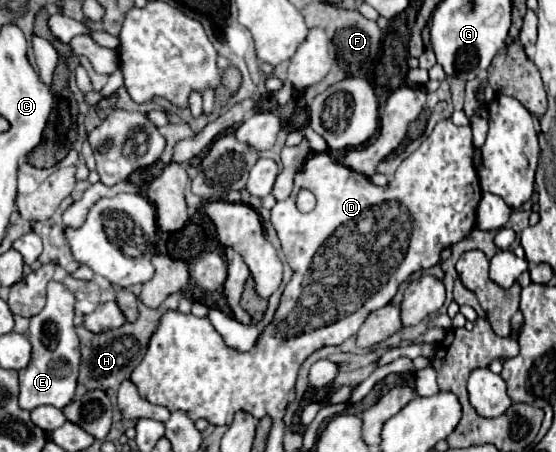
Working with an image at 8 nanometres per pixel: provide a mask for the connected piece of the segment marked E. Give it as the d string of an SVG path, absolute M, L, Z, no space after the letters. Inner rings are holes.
M61 282L47 284L47 304L45 308L31 318L29 324L29 342L33 346L31 362L25 370L19 370L19 406L25 410L35 410L37 406L55 406L65 408L73 402L77 374L79 374L79 338L73 324L73 304L75 296Z

